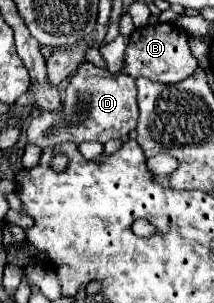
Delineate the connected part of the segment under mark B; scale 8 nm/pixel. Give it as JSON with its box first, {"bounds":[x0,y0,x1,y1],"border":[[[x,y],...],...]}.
{"bounds":[123,22,197,84],"border":[[[163,22],[147,24],[131,34],[131,40],[125,50],[125,64],[123,64],[125,74],[133,78],[145,76],[161,84],[175,84],[185,80],[189,74],[193,74],[195,68],[197,60],[193,58],[189,48],[189,34],[177,24],[163,24]]]}

